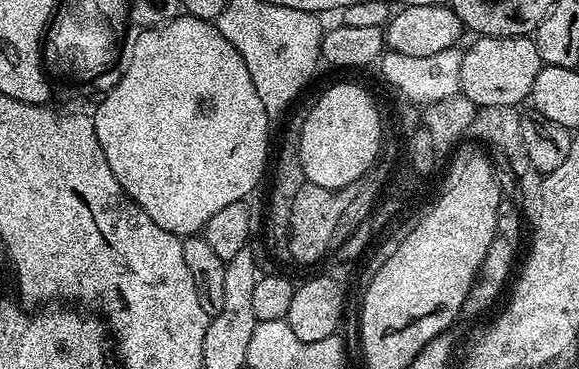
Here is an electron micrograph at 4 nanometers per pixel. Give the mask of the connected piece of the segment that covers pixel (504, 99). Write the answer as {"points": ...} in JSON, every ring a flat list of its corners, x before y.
{"points":[[480,36,472,39,472,44,465,48,463,57,461,58,461,82,459,83,459,91,464,96,468,96,479,108,485,106,509,106,510,108,522,105,522,100,526,101,530,97,533,90,533,82,537,82,537,74,540,68,544,67,542,58,539,57,539,51,531,36]]}

